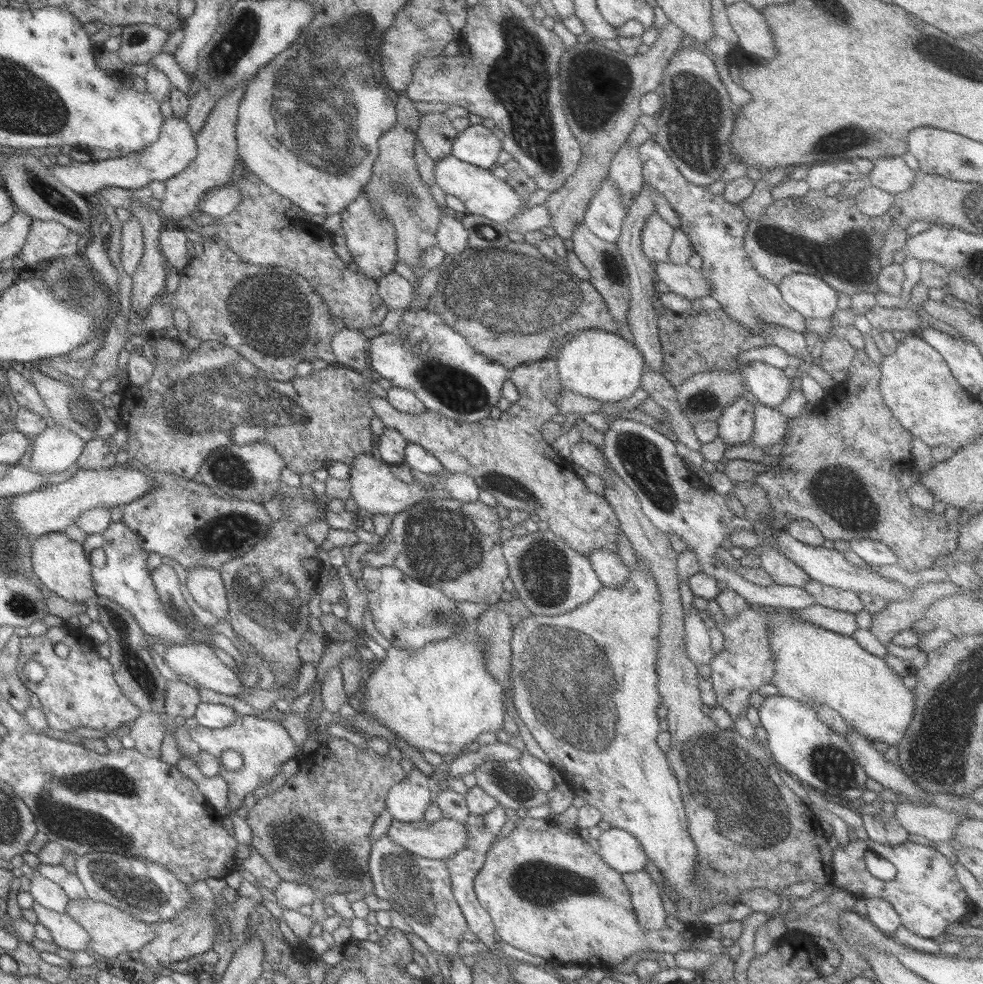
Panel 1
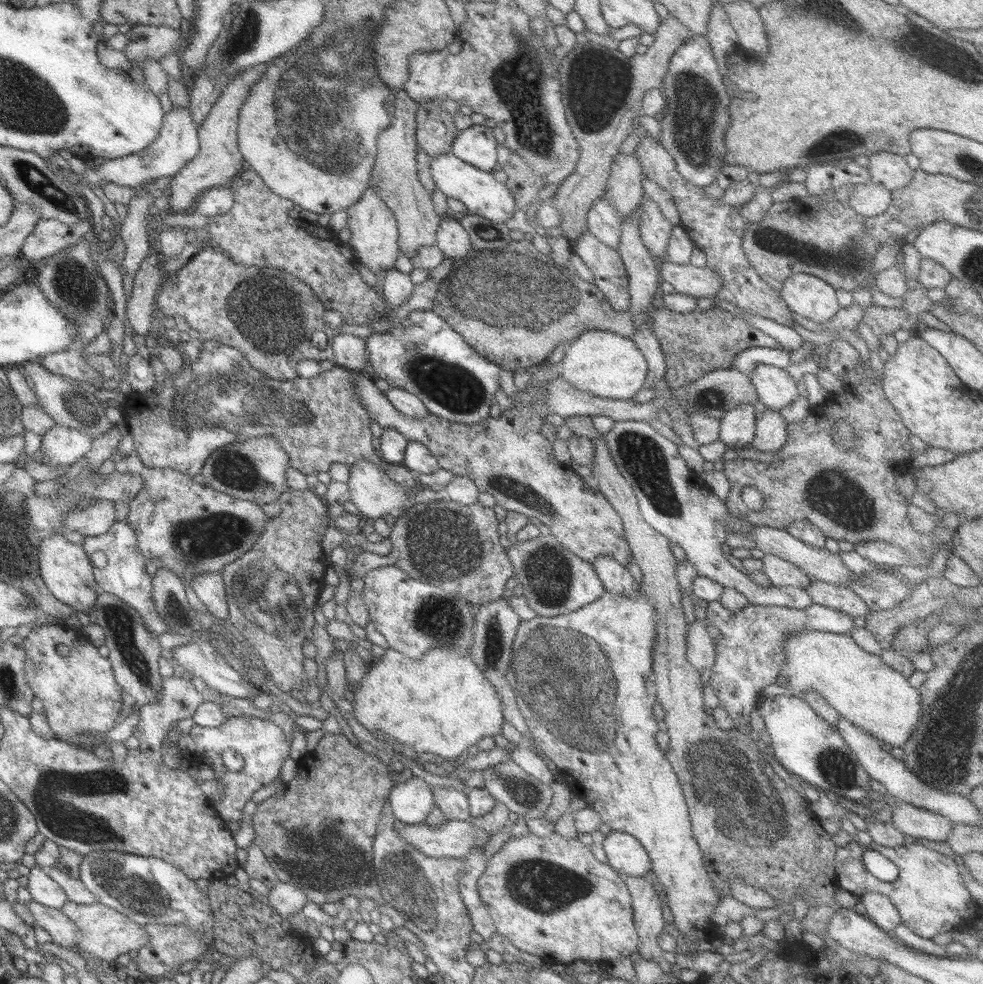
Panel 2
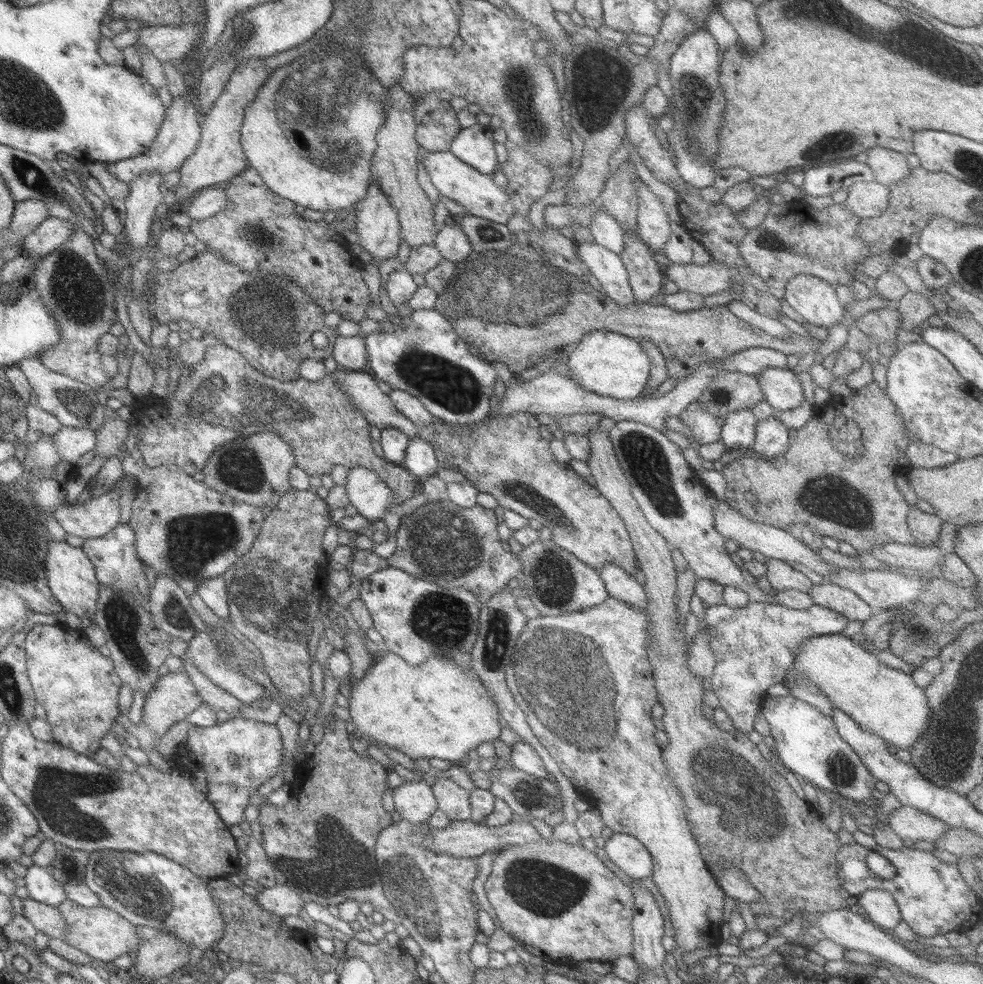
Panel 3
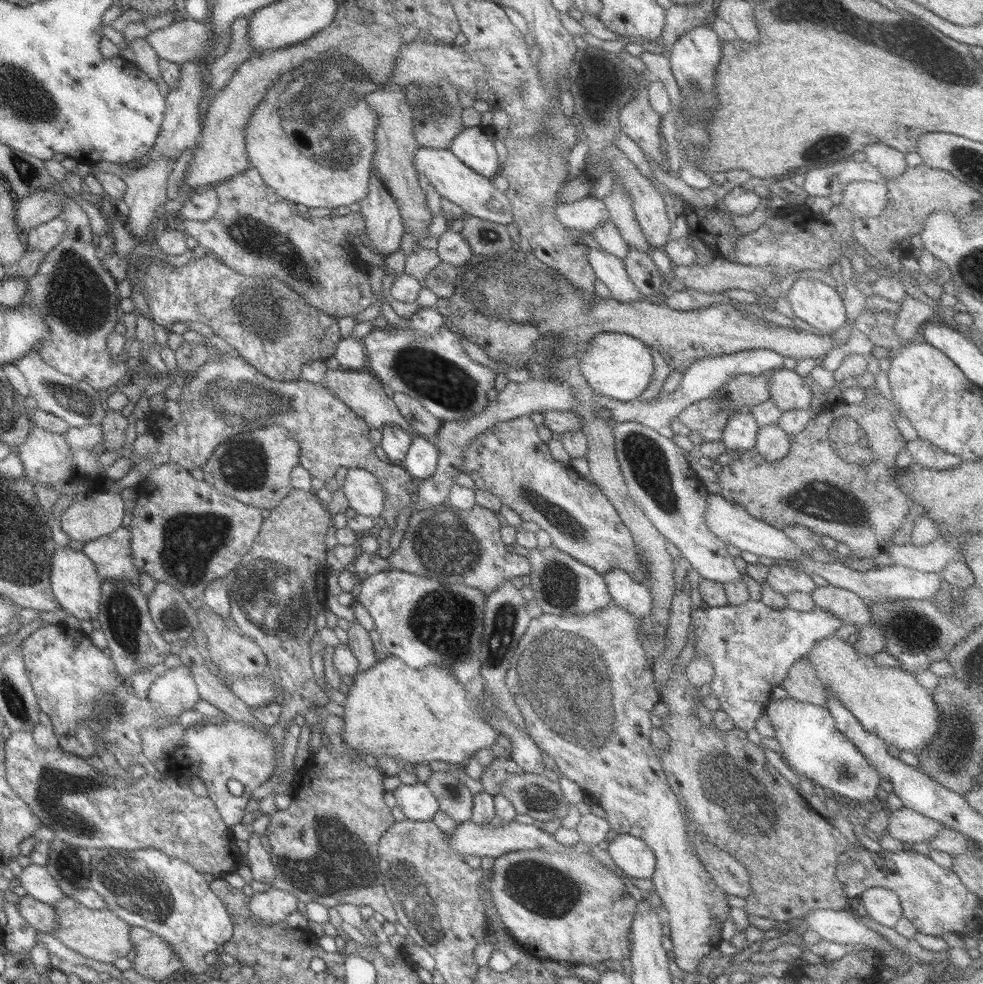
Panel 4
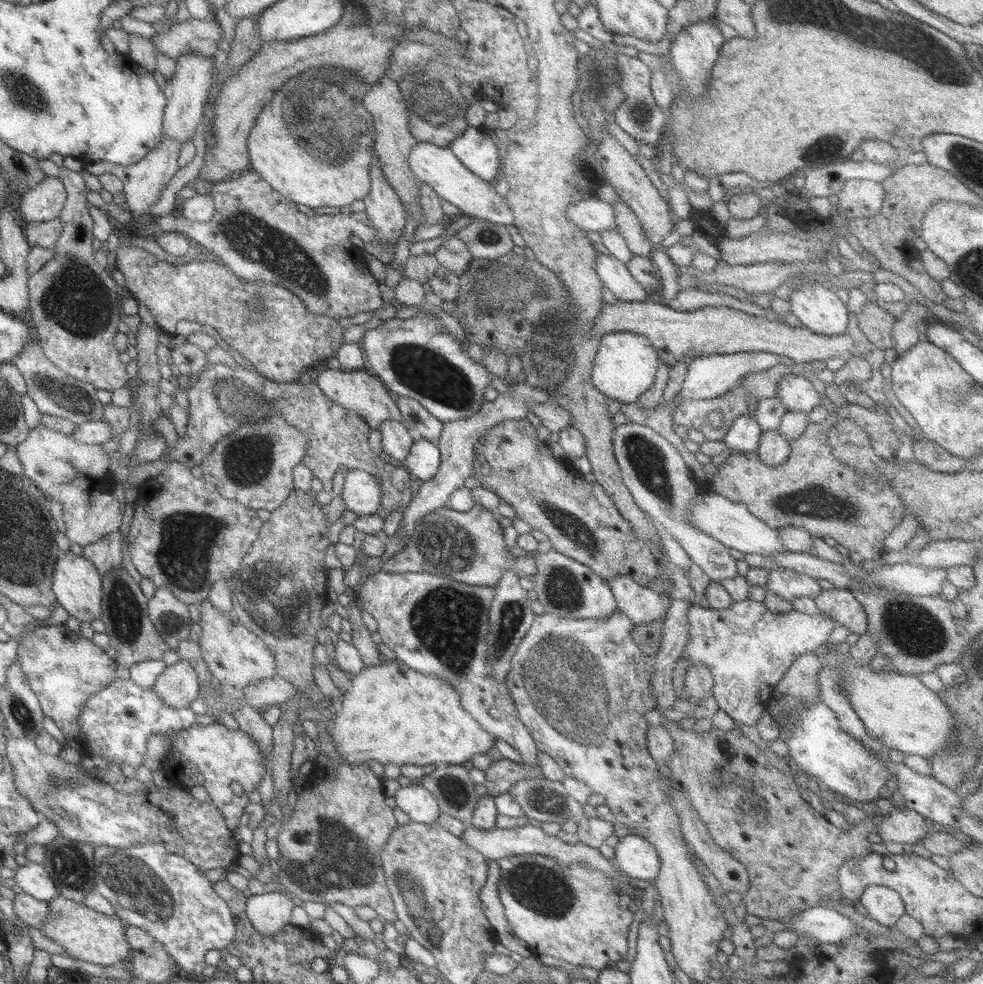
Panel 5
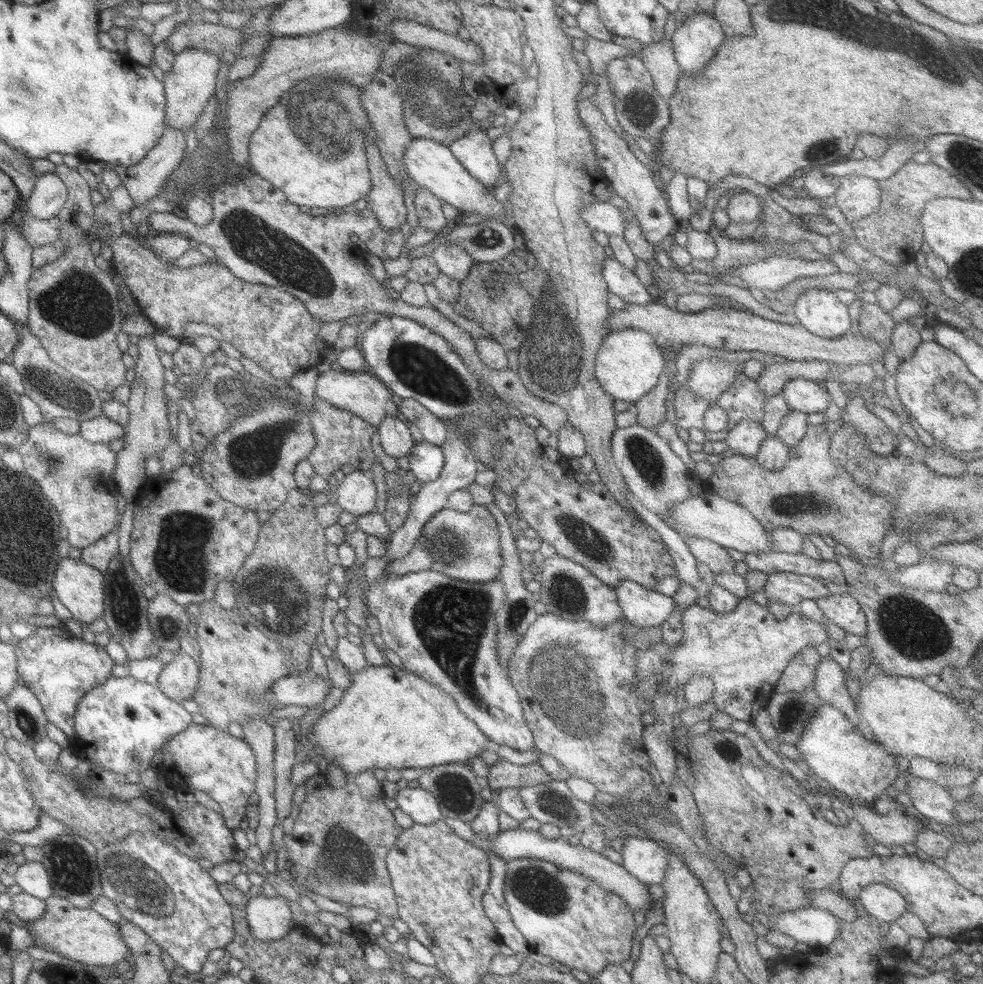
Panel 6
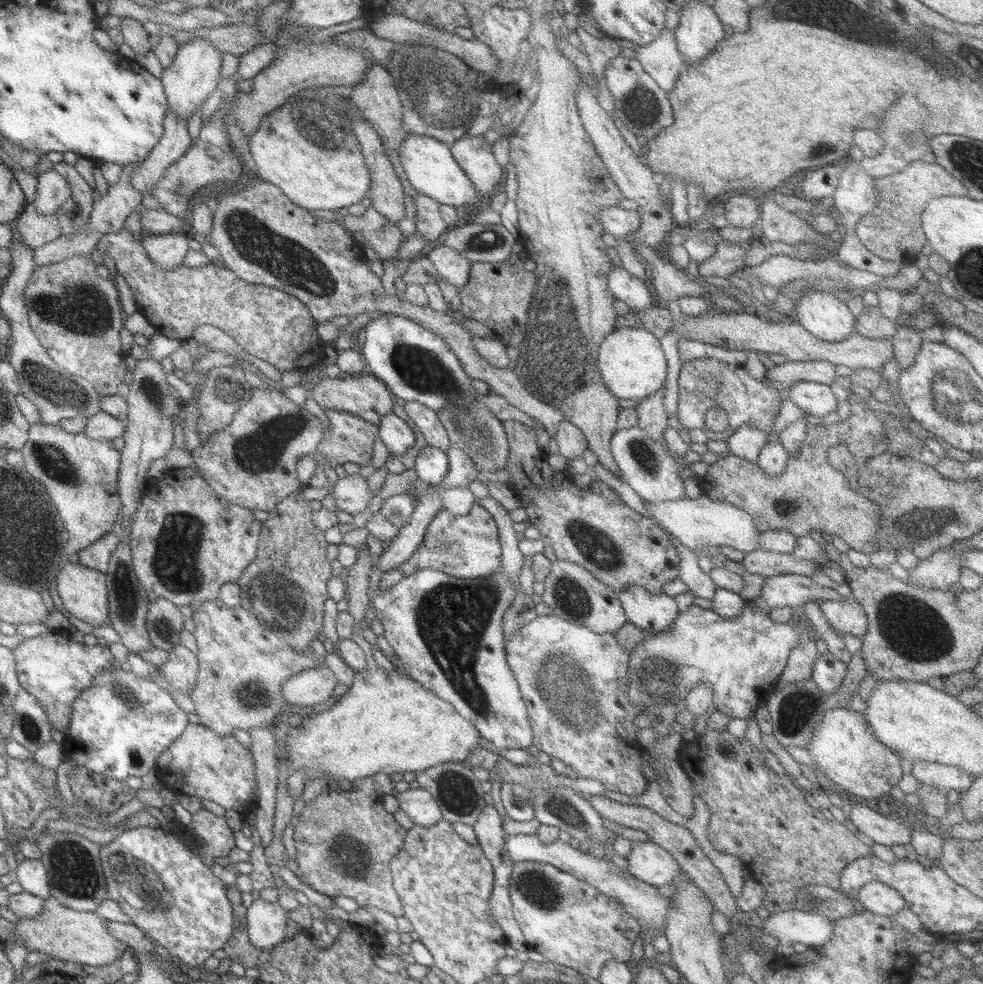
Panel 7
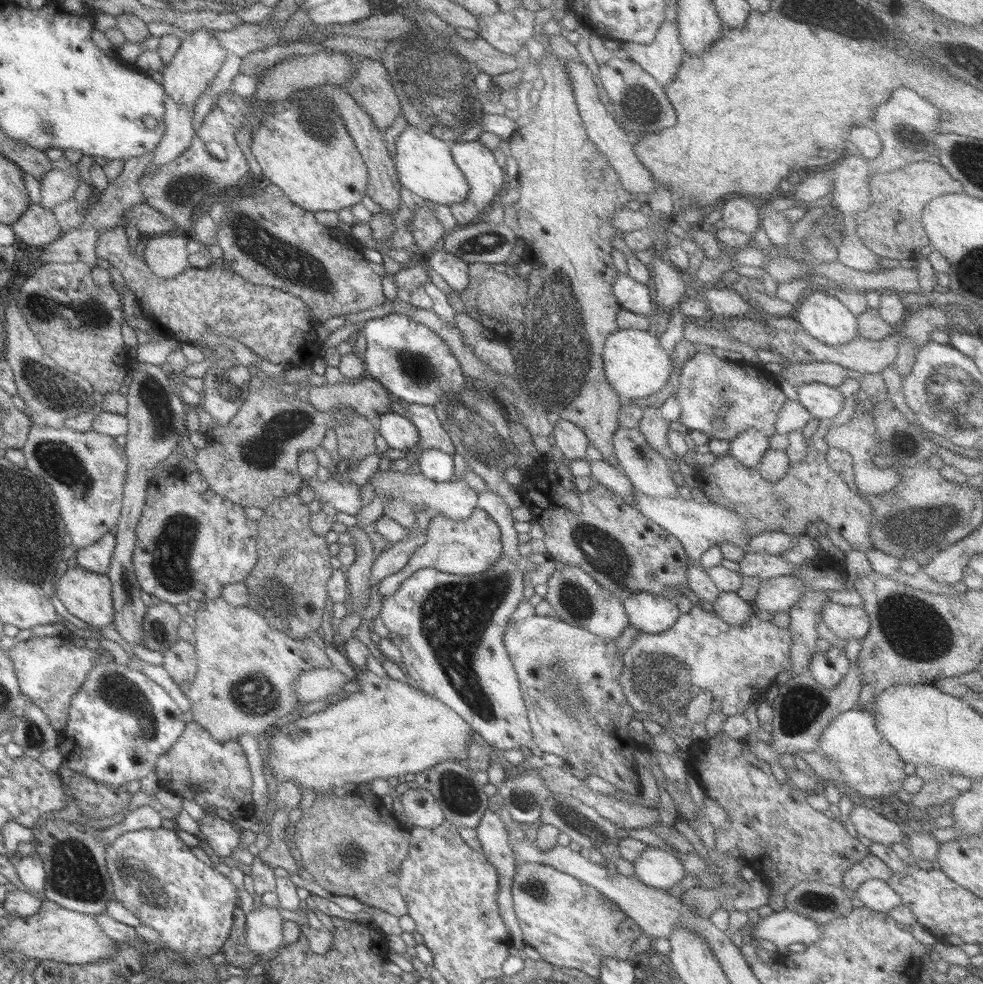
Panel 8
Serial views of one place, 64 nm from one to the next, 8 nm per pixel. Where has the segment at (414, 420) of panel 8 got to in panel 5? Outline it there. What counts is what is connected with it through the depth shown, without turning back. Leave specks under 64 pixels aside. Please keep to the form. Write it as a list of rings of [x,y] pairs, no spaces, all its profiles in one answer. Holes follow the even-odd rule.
[[[398,396],[394,402],[401,417],[401,423],[408,430],[413,441],[425,439],[435,444],[443,423],[431,416],[416,400]]]

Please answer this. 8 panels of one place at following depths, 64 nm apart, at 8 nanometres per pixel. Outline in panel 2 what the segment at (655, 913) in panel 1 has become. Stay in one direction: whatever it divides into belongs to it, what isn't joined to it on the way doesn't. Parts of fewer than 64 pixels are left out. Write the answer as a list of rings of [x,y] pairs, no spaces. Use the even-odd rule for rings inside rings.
[[[619,874],[631,897],[633,927],[637,933],[637,953],[640,960],[653,962],[662,958],[663,950],[659,948],[657,938],[662,933],[663,917],[657,892],[653,889],[647,876],[634,877]]]

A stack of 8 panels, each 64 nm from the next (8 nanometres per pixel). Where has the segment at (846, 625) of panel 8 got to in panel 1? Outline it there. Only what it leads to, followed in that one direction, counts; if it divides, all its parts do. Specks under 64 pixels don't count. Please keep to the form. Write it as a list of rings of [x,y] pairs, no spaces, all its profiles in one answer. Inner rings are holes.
[[[811,579],[802,586],[802,589],[813,597],[814,604],[825,608],[848,612],[852,615],[856,615],[863,609],[858,595],[854,592],[849,592],[849,590],[825,586],[825,584],[819,584]]]

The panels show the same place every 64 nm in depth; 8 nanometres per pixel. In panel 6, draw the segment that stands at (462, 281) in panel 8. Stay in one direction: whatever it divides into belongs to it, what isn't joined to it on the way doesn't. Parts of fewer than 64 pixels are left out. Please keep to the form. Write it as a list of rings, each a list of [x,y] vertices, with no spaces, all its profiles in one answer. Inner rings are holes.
[[[441,244],[430,253],[439,273],[460,283],[472,268],[474,261],[457,245]]]

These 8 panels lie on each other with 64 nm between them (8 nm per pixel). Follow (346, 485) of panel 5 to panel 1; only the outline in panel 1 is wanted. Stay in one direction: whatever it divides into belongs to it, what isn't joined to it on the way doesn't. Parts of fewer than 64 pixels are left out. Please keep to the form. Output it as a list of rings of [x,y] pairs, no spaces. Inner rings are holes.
[[[357,455],[348,464],[348,467],[350,498],[353,499],[357,508],[363,508],[367,514],[388,514],[392,516],[405,507],[425,499],[425,492],[432,489],[429,485],[423,485],[416,480],[408,484],[398,480],[391,474],[389,465],[380,461],[376,455]]]

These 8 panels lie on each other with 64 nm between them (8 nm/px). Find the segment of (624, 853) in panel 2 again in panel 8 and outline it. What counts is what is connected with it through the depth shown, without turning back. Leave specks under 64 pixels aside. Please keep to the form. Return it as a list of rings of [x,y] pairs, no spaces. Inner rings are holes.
[[[647,845],[631,864],[637,880],[662,891],[673,888],[685,875],[685,868],[675,855],[651,845]]]

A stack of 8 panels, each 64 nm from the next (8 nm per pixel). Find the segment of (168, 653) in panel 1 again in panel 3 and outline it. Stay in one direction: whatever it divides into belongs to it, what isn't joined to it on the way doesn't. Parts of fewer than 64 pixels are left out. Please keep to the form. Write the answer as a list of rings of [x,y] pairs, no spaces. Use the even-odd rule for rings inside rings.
[[[195,632],[187,641],[183,652],[195,668],[207,677],[213,685],[221,688],[223,692],[233,696],[239,703],[258,705],[265,697],[270,699],[268,692],[259,684],[242,673],[232,672],[227,663],[217,655],[213,641],[205,632]]]

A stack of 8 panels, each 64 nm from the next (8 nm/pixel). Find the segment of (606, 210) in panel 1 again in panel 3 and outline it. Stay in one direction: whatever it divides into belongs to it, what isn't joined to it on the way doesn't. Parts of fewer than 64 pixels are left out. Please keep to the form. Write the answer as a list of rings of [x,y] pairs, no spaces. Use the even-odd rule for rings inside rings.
[[[598,205],[591,221],[593,222],[589,222],[587,228],[592,242],[615,254],[621,253],[624,232],[612,216],[606,214],[605,210]]]

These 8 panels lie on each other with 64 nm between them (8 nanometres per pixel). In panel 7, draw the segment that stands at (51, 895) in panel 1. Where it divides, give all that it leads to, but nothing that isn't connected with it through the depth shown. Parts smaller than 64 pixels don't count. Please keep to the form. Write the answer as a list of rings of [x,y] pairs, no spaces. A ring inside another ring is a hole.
[[[23,859],[14,870],[15,882],[29,894],[45,900],[49,897],[49,883],[44,864],[40,859]]]

